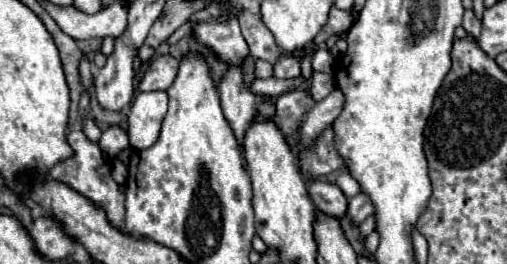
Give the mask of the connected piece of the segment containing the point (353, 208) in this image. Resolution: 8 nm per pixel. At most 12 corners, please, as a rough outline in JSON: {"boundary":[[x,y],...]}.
{"boundary":[[365,193],[349,199],[347,217],[353,225],[361,225],[373,205],[365,201]]}

